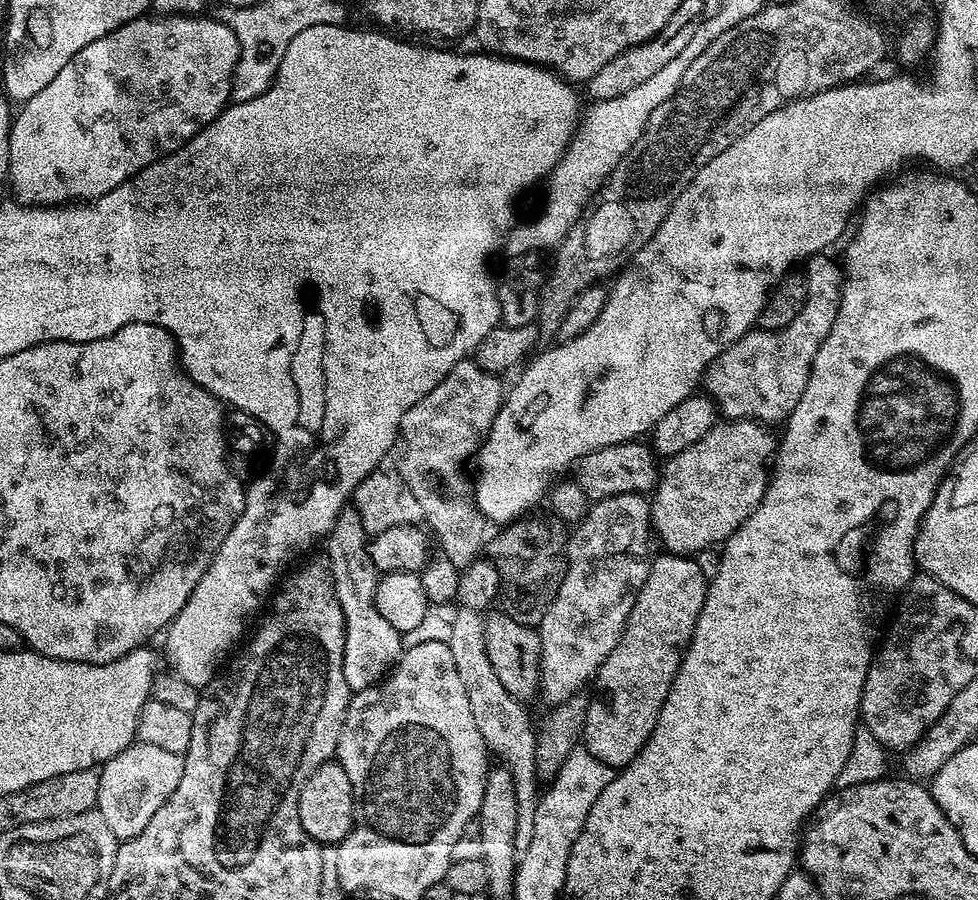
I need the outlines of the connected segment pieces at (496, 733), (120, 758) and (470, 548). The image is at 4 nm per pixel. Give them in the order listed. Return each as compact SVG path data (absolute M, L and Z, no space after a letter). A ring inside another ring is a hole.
M457 607L456 616L451 617L451 637L448 641L450 654L454 654L454 666L462 677L462 686L466 686L466 698L470 698L470 711L482 734L489 753L496 756L503 767L510 770L514 780L514 794L517 799L517 829L515 831L515 852L517 857L524 856L530 848L534 836L534 817L537 814L537 802L540 797L540 782L535 772L535 742L537 729L523 703L515 700L498 682L498 674L490 666L490 654L486 654L484 637L485 617L477 609Z
M139 742L129 744L126 750L122 750L114 758L103 761L99 769L96 808L102 814L106 826L110 826L110 834L114 834L120 842L142 834L150 818L154 818L154 814L158 814L170 794L174 794L182 778L183 769L183 756Z
M465 358L465 359L459 360L456 363L456 365L454 365L454 367L450 370L450 374L446 378L442 378L442 382L438 382L438 386L434 386L434 390L430 390L430 394L426 394L426 398L422 398L422 402L414 402L414 406L410 406L410 410L406 410L406 418L402 418L402 422L400 423L399 439L402 441L402 444L403 444L403 440L404 440L404 457L401 458L400 462L398 461L398 469L400 471L400 476L401 476L401 478L404 479L406 486L408 486L410 488L410 490L413 491L414 497L418 498L418 502L421 503L422 510L424 511L424 520L426 521L427 527L430 529L430 532L431 532L430 527L432 527L433 533L431 532L431 535L434 537L434 540L435 540L434 535L436 535L436 540L438 543L440 543L439 551L442 553L442 555L444 557L447 558L447 560L452 562L456 568L459 568L461 570L466 569L471 564L473 564L474 561L481 555L481 553L483 553L485 551L485 548L486 548L486 536L485 536L485 540L484 540L484 527L486 527L486 521L485 521L484 517L481 515L480 509L476 507L475 503L473 503L473 501L471 499L469 499L469 497L468 497L468 500L466 497L464 497L464 463L466 463L468 459L469 459L468 460L468 463L469 463L469 461L471 461L473 459L473 457L475 457L477 455L477 453L479 453L480 446L481 446L481 444L483 444L485 436L488 435L488 431L492 428L493 416L496 415L496 411L500 408L500 405L504 403L504 397L506 395L506 384L503 384L503 382L500 380L503 380L503 379L501 379L501 377L499 375L492 375L491 372L487 372L486 370L480 368L479 365L476 364L475 359Z

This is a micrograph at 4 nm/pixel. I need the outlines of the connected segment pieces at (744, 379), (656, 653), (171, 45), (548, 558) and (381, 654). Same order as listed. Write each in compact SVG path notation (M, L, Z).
M828 254L808 257L806 267L808 293L794 322L777 332L747 332L705 370L703 391L712 397L721 417L755 420L765 426L773 426L787 421L794 406L798 406L798 398L802 398L802 390L806 390L814 358L838 314L840 290L844 283L841 265L837 261L835 264Z
M663 554L651 561L646 582L636 595L634 610L630 610L630 618L620 635L618 646L606 658L594 677L596 694L591 697L586 710L585 728L582 747L598 762L610 766L614 770L624 768L646 746L650 734L656 725L658 714L666 702L666 694L680 669L684 651L692 640L692 631L698 622L698 614L704 605L704 596L708 592L706 575L695 564L695 559L675 554Z
M165 15L163 18L141 18L131 20L129 24L123 24L118 30L98 38L98 42L90 42L90 46L82 46L62 70L58 70L53 80L43 90L38 90L34 98L23 101L19 105L12 121L10 130L10 166L8 178L10 188L16 191L15 199L22 204L33 206L63 206L69 202L91 202L102 194L114 190L120 184L126 183L132 177L137 176L146 166L150 166L155 160L177 152L188 141L203 133L204 128L210 122L220 117L220 113L228 107L230 97L234 92L234 77L236 75L236 63L240 57L240 47L236 31L223 19L207 20L207 15Z
M517 518L501 527L496 537L491 537L486 552L500 578L503 611L514 622L527 628L536 628L542 622L550 602L564 581L566 567L566 540L552 524L544 520Z
M344 507L325 537L326 563L331 570L335 594L345 618L343 673L349 691L360 692L379 683L403 651L401 633L378 614L376 586L379 575L369 556L366 533L356 509Z

